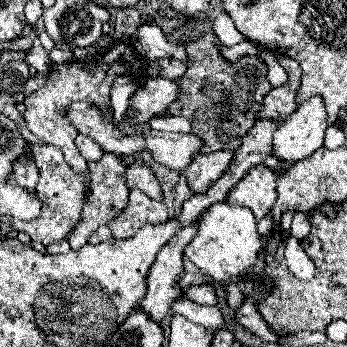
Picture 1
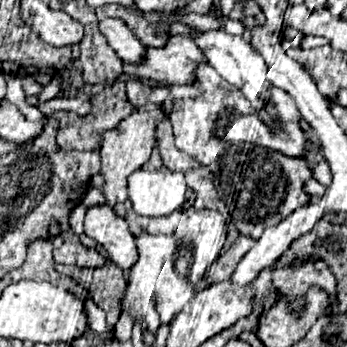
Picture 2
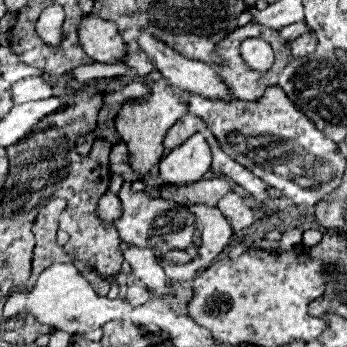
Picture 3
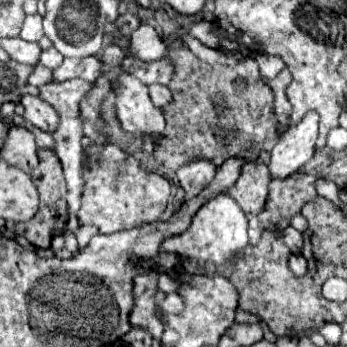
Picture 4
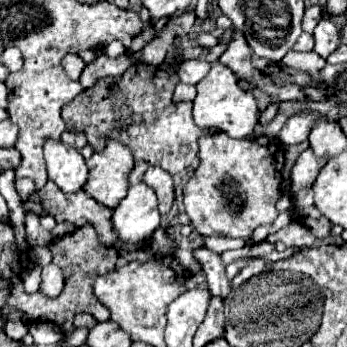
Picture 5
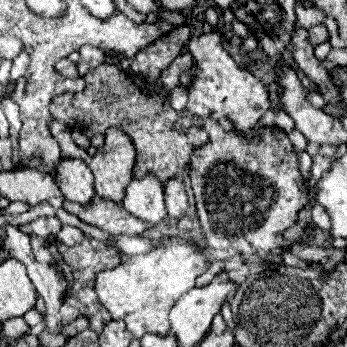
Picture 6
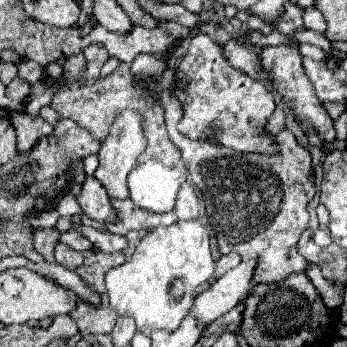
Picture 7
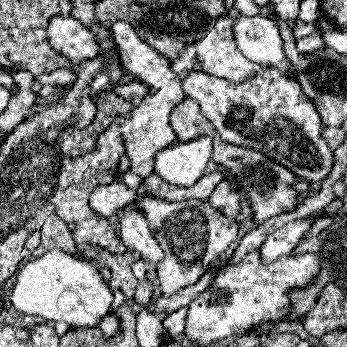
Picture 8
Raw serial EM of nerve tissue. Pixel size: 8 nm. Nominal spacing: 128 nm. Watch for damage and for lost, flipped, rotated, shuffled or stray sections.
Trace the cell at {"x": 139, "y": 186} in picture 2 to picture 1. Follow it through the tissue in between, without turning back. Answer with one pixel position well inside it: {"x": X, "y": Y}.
{"x": 227, "y": 248}

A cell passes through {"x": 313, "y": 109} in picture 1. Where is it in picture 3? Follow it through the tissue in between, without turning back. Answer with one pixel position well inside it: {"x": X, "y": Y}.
{"x": 146, "y": 266}

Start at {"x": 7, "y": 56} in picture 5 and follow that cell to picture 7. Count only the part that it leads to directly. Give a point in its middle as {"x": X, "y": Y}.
{"x": 28, "y": 71}

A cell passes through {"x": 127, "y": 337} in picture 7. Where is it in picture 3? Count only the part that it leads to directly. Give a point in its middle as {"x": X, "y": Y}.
{"x": 137, "y": 295}

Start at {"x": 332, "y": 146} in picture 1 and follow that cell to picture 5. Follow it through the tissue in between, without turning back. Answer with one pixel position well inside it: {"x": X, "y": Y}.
{"x": 6, "y": 134}

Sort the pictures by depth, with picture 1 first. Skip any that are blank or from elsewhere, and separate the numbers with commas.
1, 4, 5, 6, 7, 2, 8, 3

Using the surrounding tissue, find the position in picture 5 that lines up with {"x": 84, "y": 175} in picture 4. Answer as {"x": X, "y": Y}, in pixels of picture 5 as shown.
{"x": 262, "y": 175}

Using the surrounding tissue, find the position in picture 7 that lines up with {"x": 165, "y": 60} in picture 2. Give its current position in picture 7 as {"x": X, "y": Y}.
{"x": 171, "y": 48}

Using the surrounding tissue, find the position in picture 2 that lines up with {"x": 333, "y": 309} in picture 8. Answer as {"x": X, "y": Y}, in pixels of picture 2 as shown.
{"x": 330, "y": 308}

